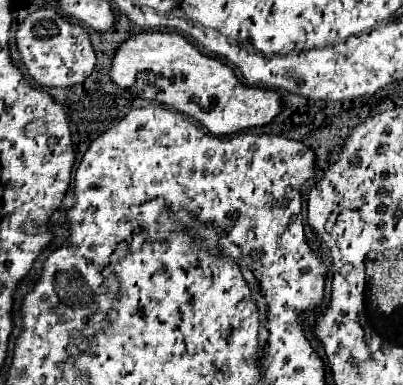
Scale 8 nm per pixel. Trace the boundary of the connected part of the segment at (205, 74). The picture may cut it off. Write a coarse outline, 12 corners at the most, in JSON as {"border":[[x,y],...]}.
{"border":[[143,32],[111,78],[213,136],[265,126],[279,92],[241,84],[175,32]]}

